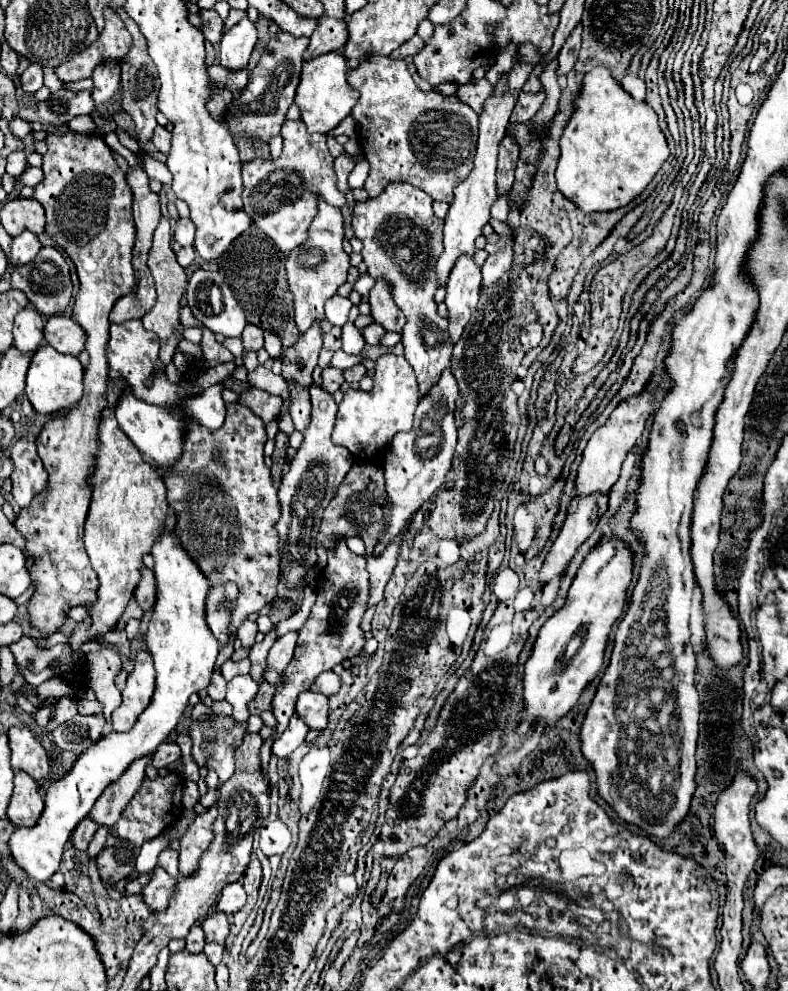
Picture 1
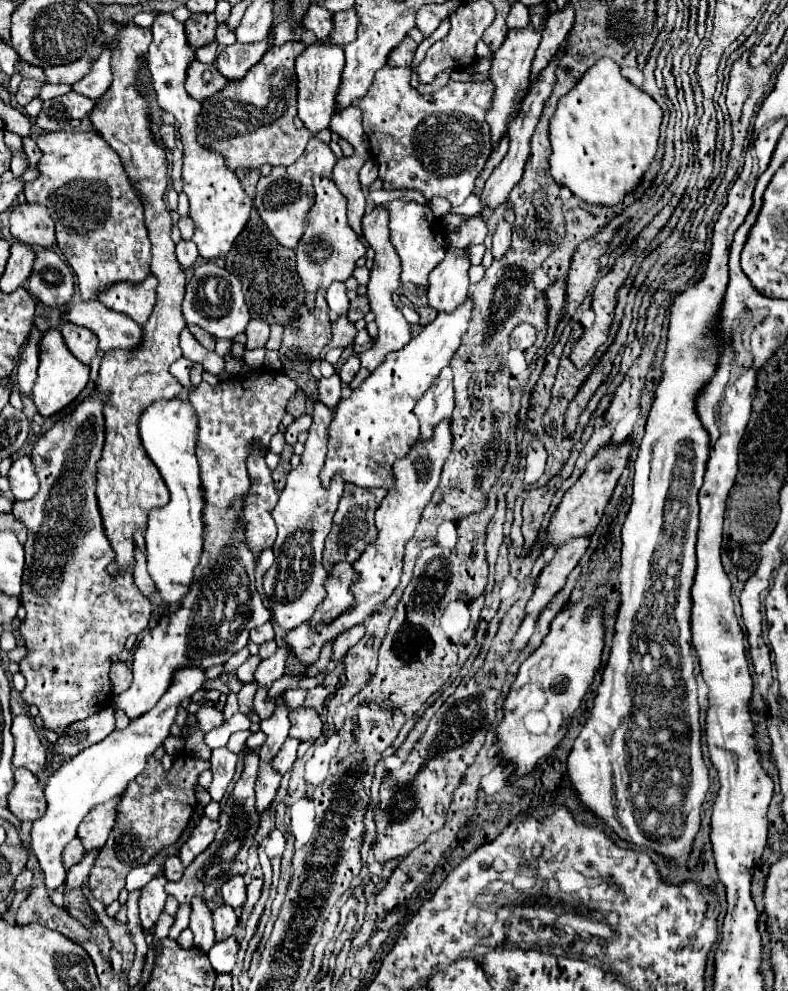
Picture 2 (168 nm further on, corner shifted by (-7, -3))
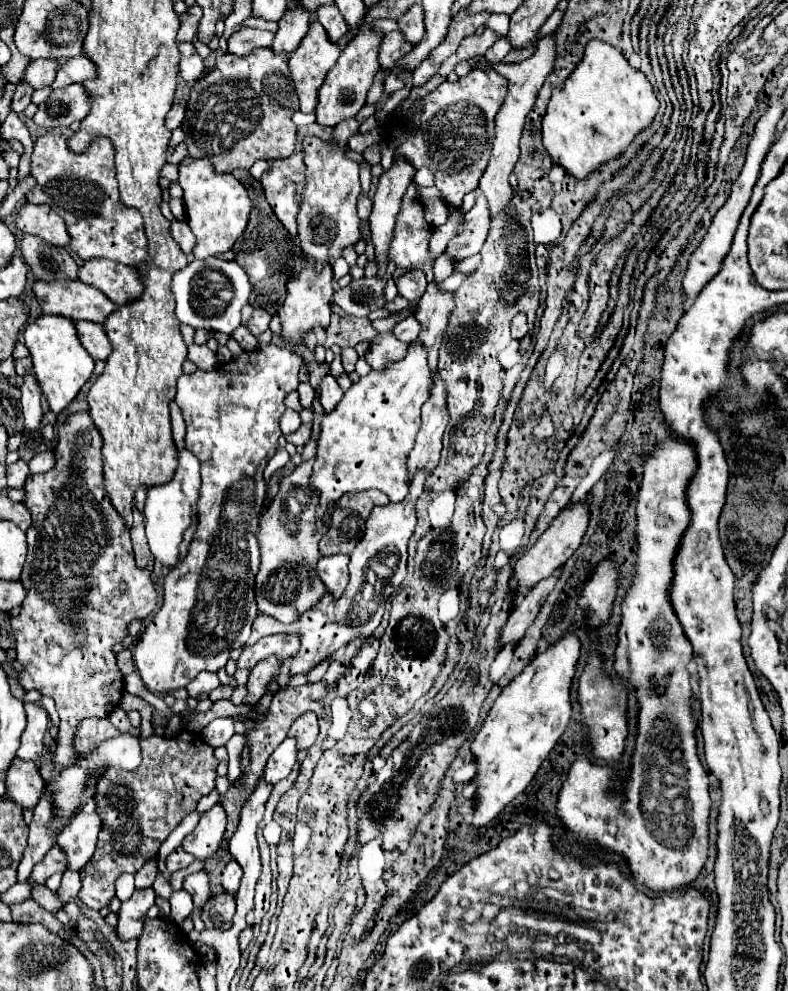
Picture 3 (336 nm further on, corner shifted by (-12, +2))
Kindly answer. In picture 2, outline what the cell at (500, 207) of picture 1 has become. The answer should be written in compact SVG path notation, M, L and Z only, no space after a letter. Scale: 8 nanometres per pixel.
M471 194L462 205L451 207L450 212L471 216L479 214L484 209L485 207L483 207L483 203L481 203L480 196Z

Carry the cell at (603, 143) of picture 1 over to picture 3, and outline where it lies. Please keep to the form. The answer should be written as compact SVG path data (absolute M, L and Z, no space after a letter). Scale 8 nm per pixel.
M592 40L584 52L584 58L568 76L568 80L562 86L556 86L552 92L546 116L542 118L544 148L554 164L566 168L566 172L576 180L586 180L602 164L616 160L638 134L650 128L654 116L658 114L658 108L660 102L646 76L640 70L634 70L618 48L600 40Z

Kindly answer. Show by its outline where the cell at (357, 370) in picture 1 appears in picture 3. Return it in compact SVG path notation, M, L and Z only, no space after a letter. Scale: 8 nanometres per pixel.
M346 348L346 350L342 350L342 366L344 366L346 374L354 372L356 360L358 360L358 352L356 352L354 348Z

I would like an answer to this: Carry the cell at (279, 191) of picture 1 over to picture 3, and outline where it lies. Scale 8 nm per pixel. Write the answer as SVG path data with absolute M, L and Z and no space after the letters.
M296 152L286 160L272 160L268 172L262 174L260 184L278 220L292 236L296 236L296 214L300 210L296 198L306 184L304 152Z

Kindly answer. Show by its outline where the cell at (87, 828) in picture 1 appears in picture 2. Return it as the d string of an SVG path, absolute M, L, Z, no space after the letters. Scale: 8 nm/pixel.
M79 839L69 841L67 849L63 849L63 867L69 869L75 863L79 863L81 859L83 859L83 845L81 845L81 841Z

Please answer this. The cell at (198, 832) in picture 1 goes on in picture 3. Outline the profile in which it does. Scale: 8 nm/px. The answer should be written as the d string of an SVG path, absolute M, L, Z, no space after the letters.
M220 804L200 816L198 826L184 838L182 848L198 860L210 858L216 848L220 848L220 840L226 832L226 812Z

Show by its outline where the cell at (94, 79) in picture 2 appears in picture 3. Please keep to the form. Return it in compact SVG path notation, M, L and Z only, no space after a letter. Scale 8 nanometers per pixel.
M80 54L80 56L74 56L72 60L66 60L60 64L60 72L56 76L56 82L52 84L52 88L66 88L74 82L86 82L86 80L94 80L96 78L96 64Z

